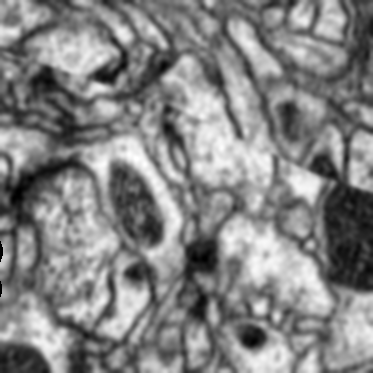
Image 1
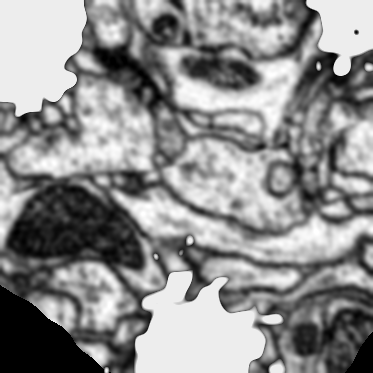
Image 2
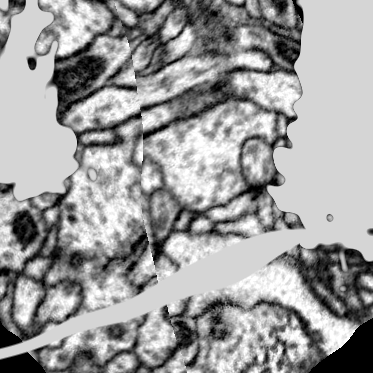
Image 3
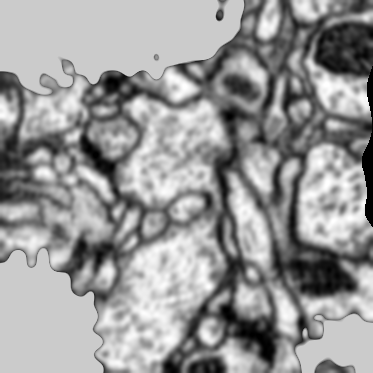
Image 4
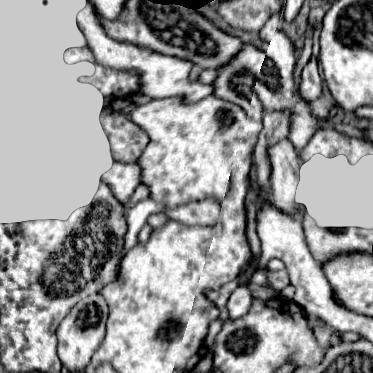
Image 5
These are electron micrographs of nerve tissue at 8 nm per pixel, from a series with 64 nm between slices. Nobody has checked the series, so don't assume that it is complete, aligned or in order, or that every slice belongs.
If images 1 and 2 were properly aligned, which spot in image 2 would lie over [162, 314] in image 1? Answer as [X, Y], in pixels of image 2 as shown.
[121, 22]

